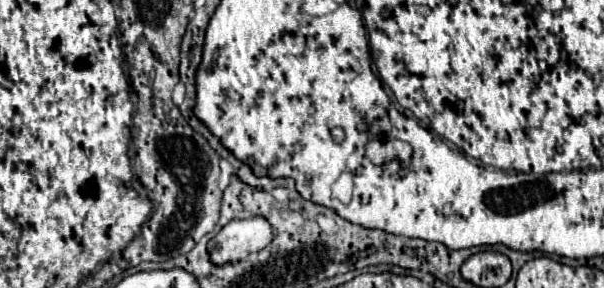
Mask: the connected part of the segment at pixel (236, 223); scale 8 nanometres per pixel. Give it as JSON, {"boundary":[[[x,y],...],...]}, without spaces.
{"boundary":[[[263,218],[231,220],[221,232],[209,242],[209,260],[215,266],[233,264],[247,260],[249,254],[263,250],[273,238],[273,228]]]}

